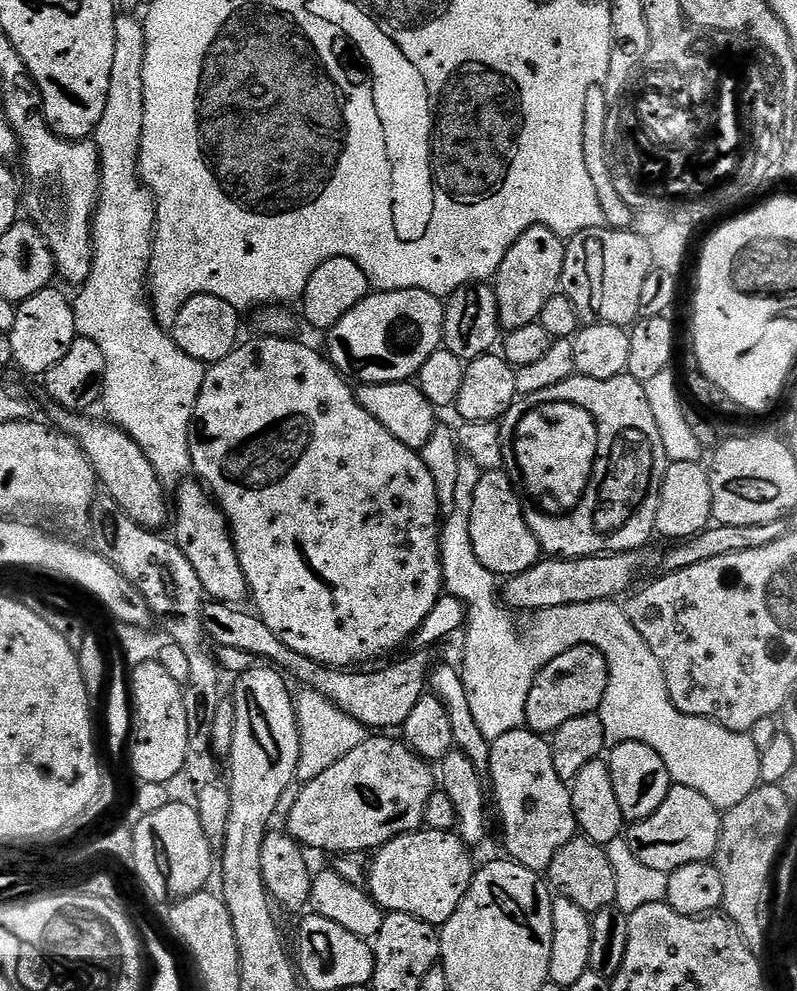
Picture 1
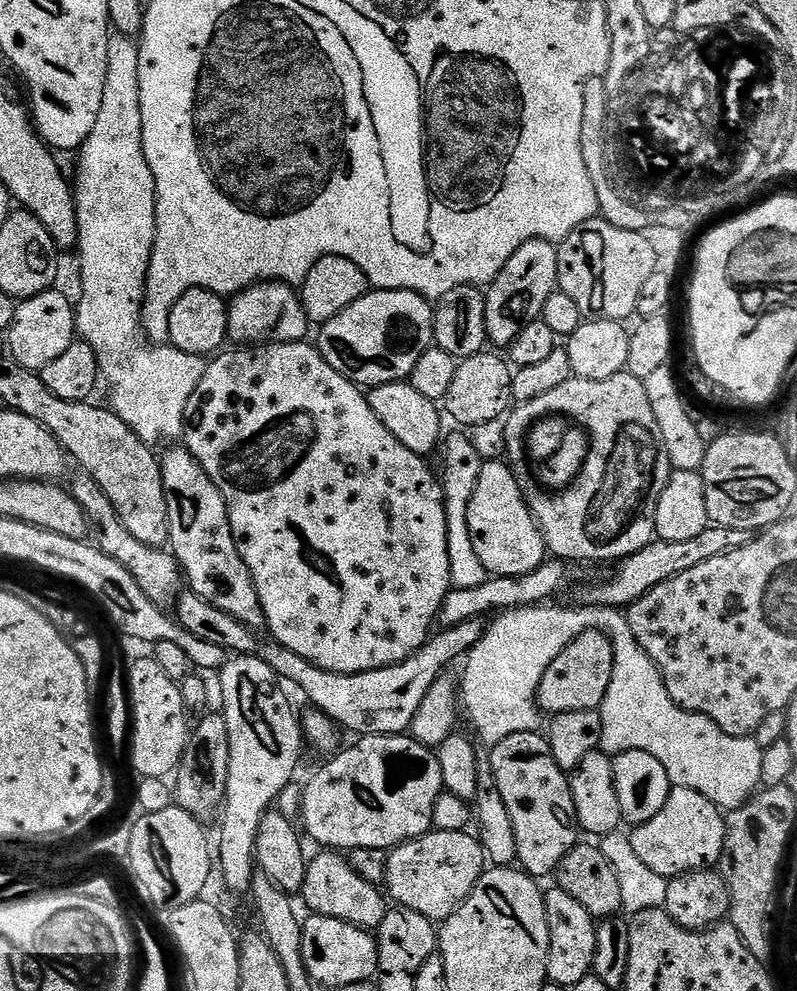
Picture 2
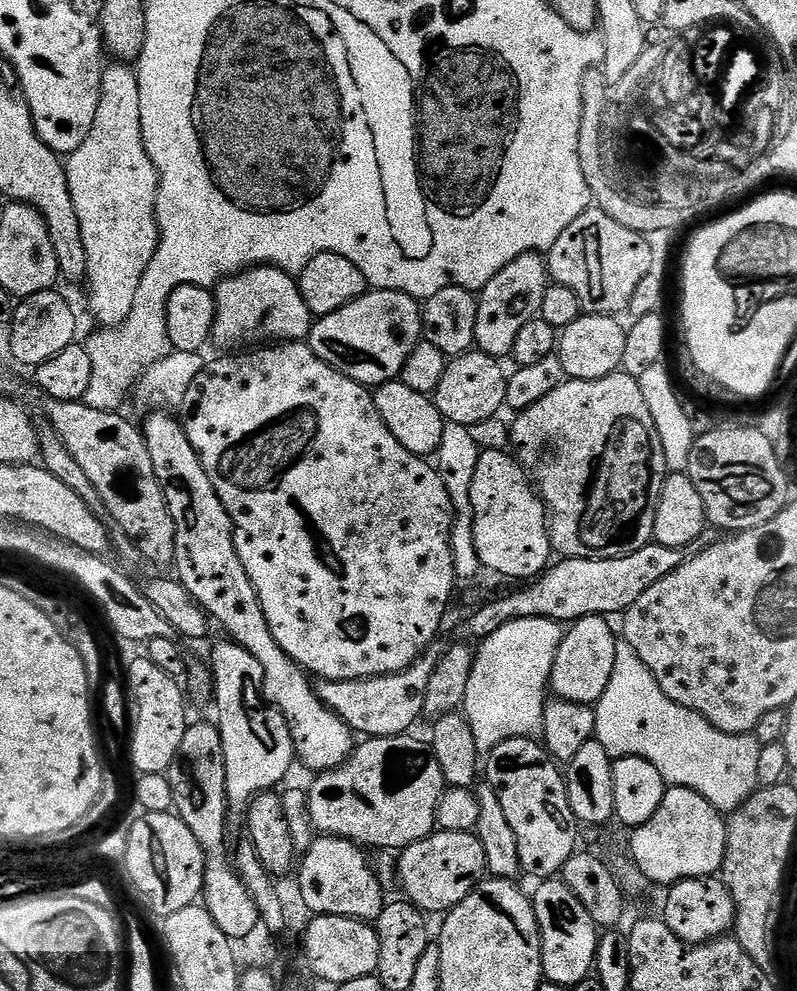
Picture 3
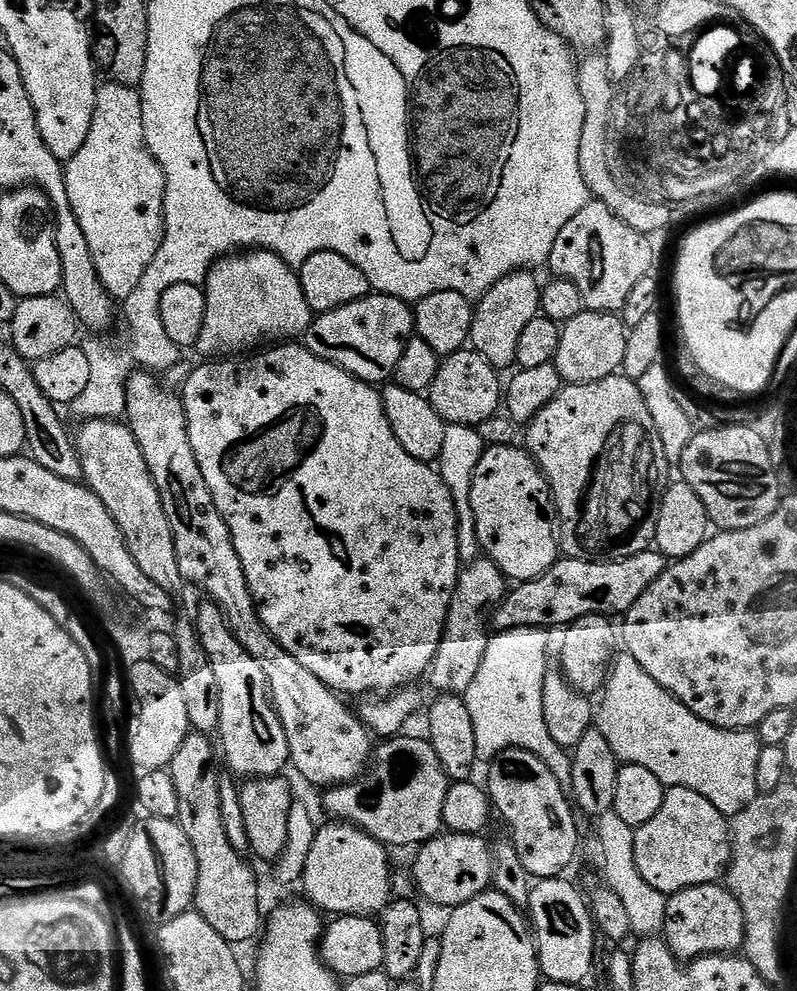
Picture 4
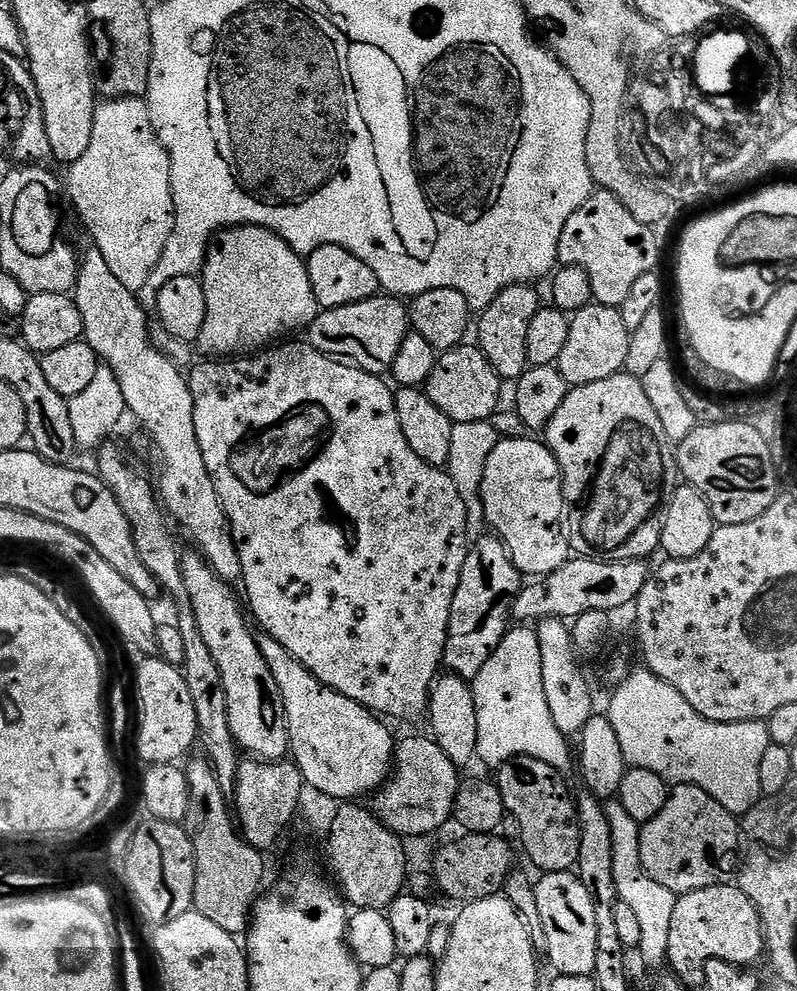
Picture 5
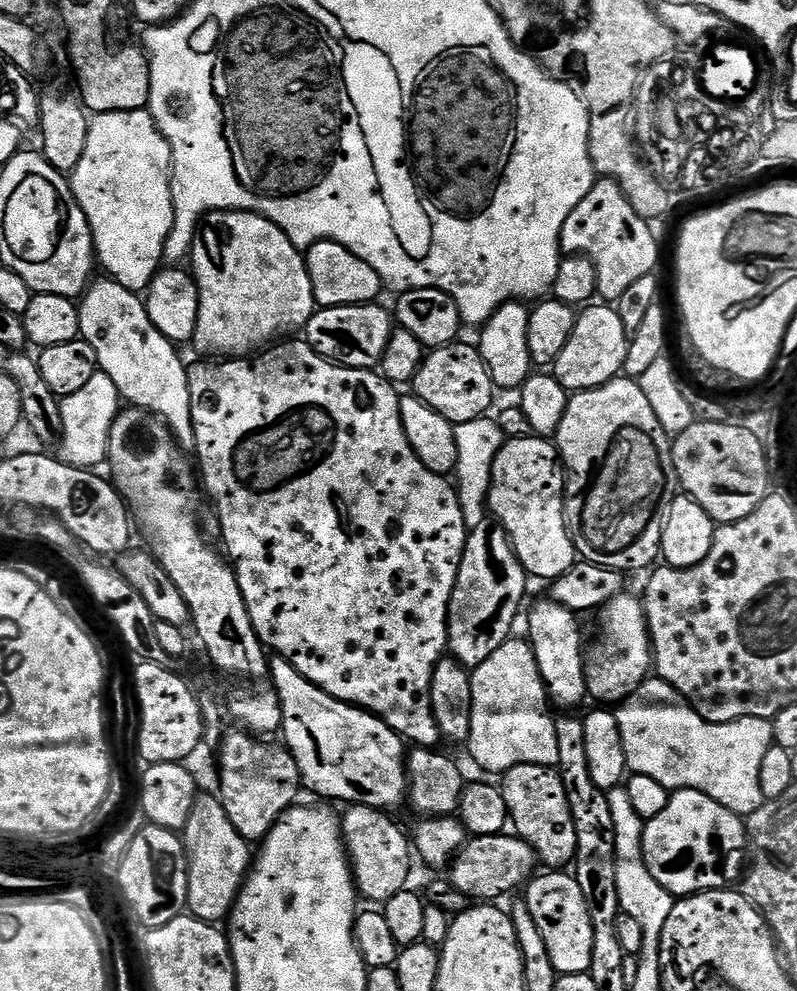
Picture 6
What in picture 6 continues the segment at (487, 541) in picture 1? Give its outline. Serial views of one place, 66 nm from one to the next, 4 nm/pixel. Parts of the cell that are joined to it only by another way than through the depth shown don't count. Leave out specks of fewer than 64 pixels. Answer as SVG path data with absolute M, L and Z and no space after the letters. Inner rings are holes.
M531 434L523 435L517 440L505 439L497 457L493 460L487 511L494 517L495 523L506 530L512 549L529 577L536 579L537 576L540 580L551 582L566 574L566 570L570 570L578 563L578 553L572 535L568 533L566 503L564 504L566 473L562 467L560 453L556 451L555 443L551 439Z

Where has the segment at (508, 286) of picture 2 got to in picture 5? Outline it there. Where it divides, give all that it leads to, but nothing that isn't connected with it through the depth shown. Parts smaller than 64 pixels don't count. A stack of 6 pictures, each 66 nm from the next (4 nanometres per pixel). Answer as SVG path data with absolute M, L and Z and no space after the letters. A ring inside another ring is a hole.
M515 284L502 290L488 304L483 305L480 316L479 351L483 352L488 365L505 381L515 382L529 367L524 354L524 342L534 314L540 311L542 301L536 297L535 287Z

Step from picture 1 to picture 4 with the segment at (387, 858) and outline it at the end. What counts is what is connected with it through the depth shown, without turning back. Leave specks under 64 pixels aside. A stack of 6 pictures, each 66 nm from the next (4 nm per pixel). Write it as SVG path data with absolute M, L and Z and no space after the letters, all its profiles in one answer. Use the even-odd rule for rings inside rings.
M448 832L434 837L419 849L416 856L415 884L419 895L437 904L440 908L451 910L470 902L474 897L489 891L493 883L493 849L484 841L483 835L471 836Z

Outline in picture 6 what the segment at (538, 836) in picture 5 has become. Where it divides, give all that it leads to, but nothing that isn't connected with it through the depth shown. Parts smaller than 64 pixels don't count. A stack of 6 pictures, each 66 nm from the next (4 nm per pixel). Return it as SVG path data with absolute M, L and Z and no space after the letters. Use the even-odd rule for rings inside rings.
M523 764L503 773L502 780L504 780L502 791L506 798L508 818L515 835L533 848L537 861L545 869L567 869L576 856L578 834L574 830L570 802L566 802L566 786L562 786L559 771Z

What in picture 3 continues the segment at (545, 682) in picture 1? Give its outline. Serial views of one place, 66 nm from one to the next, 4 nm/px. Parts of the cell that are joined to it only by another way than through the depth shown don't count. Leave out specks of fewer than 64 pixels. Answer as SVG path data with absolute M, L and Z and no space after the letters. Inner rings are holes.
M590 615L573 621L565 631L563 642L556 650L554 666L549 676L551 691L559 699L593 705L605 693L610 675L614 672L617 646L620 643L610 624L607 617Z

